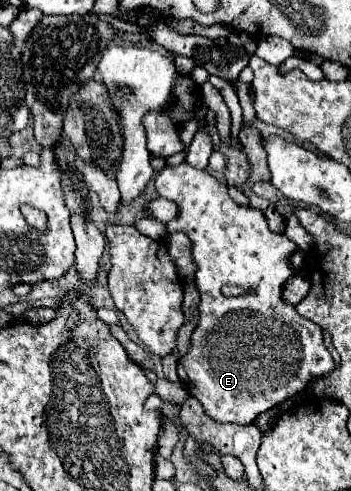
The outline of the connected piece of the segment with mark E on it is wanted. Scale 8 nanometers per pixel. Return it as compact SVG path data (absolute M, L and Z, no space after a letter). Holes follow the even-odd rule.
M182 162L174 168L164 168L156 176L156 190L162 198L170 198L180 206L180 212L174 220L170 220L168 232L186 232L192 240L192 256L198 266L196 284L200 290L200 322L192 334L190 350L184 358L178 360L178 376L184 382L186 390L202 404L204 412L218 422L232 424L254 424L256 416L282 404L286 398L292 398L300 390L304 390L314 378L328 374L334 370L334 360L324 346L324 334L318 324L302 318L294 306L282 300L282 290L288 278L296 274L290 264L290 256L298 250L298 246L286 238L284 234L276 234L268 230L268 222L258 208L238 206L222 180L214 178L204 170L196 170L190 164ZM224 284L244 286L248 292L244 296L226 298L220 288ZM224 346L224 356L214 354L214 348Z

